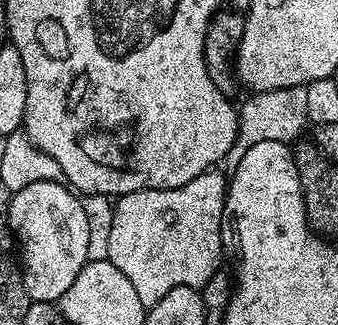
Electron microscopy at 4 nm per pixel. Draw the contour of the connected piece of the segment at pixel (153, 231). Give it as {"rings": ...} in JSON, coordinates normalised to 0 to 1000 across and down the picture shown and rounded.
{"rings":[[[627,517],[518,582],[423,582],[343,612],[322,714],[320,803],[391,865],[426,942],[441,948],[512,886],[571,883],[595,892],[627,862],[666,782],[657,677],[675,582],[678,554],[666,529]]]}

